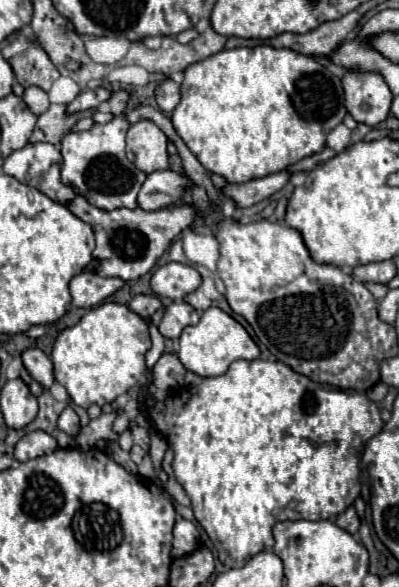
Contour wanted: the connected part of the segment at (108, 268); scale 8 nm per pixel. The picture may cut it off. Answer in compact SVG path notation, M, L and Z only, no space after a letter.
M77 196L69 204L69 210L83 222L91 224L95 232L97 246L93 250L93 260L99 262L99 266L95 266L95 272L99 276L117 276L121 280L137 280L139 276L147 274L157 264L161 254L169 248L171 240L189 228L197 218L197 208L193 204L167 206L153 212L145 212L141 208L119 208L109 212L91 206L83 196Z

